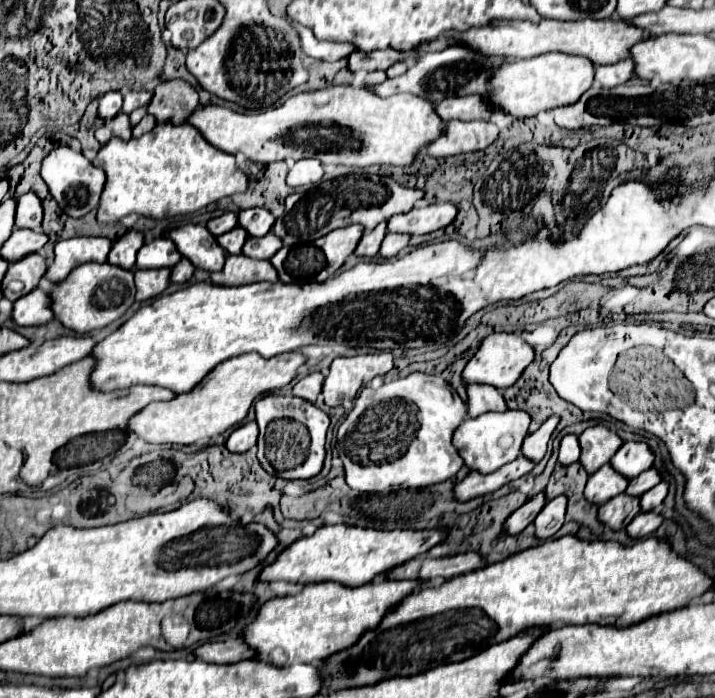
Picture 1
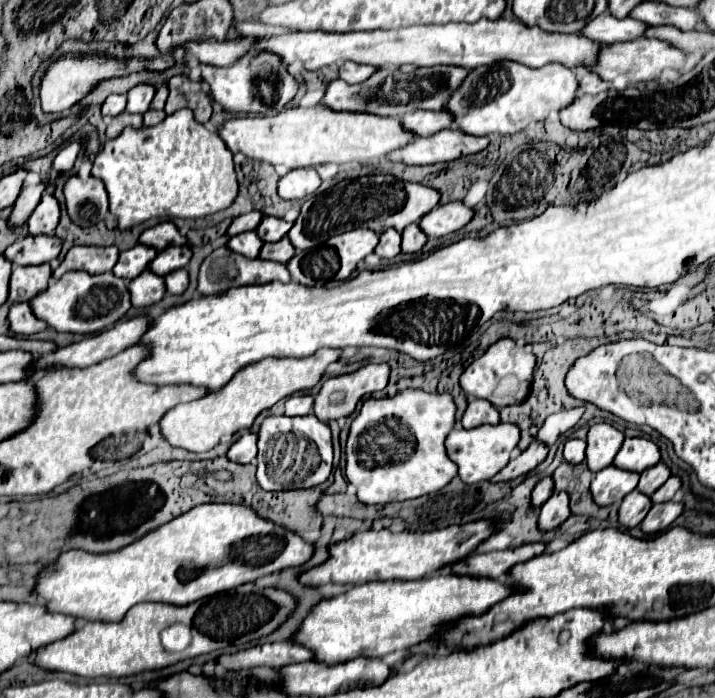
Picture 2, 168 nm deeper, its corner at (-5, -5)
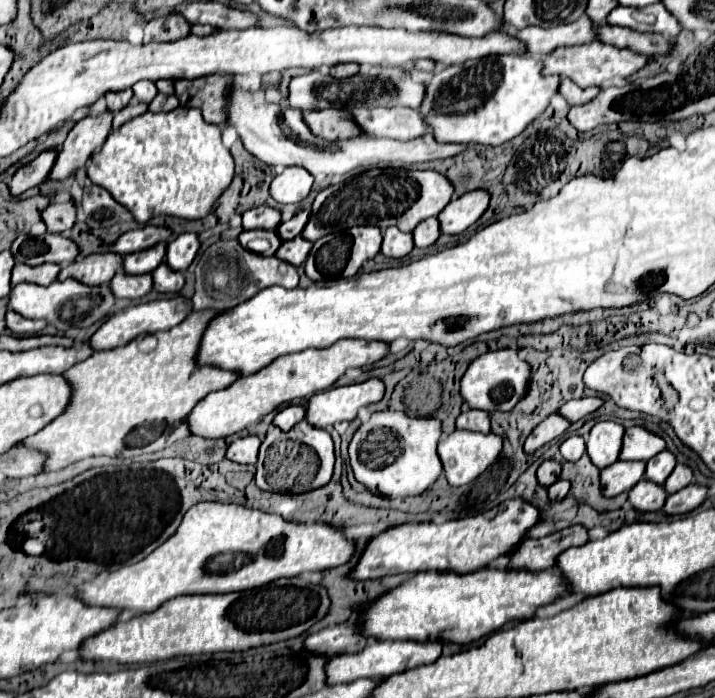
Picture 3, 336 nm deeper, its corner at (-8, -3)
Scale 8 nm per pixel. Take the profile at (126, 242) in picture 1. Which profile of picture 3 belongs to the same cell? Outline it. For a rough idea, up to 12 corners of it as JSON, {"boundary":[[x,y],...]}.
{"boundary":[[167,244],[127,254],[127,274],[149,274],[165,260]]}

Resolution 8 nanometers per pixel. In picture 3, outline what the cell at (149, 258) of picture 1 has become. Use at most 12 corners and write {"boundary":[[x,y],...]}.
{"boundary":[[195,232],[179,234],[169,246],[165,262],[183,272],[199,252]]}

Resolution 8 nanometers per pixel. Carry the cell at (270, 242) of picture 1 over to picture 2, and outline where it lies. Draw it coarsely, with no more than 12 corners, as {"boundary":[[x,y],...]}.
{"boundary":[[290,240],[264,244],[260,258],[286,264],[296,250]]}

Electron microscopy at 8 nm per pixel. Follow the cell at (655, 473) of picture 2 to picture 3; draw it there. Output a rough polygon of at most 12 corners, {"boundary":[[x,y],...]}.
{"boundary":[[661,450],[647,462],[647,480],[663,484],[675,468],[675,456]]}

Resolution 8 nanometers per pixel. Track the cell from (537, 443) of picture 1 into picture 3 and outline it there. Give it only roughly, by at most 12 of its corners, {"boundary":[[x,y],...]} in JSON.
{"boundary":[[587,396],[561,406],[561,416],[571,422],[599,410],[603,398]]}

